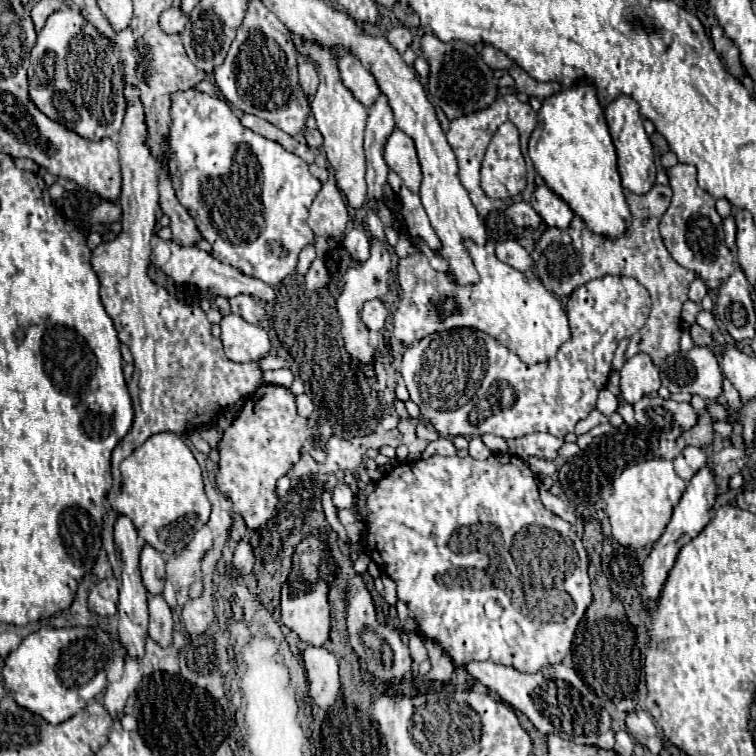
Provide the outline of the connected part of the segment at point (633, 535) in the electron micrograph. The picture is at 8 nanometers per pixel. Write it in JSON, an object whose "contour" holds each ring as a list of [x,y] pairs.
{"contour":[[[652,457],[642,463],[626,467],[612,483],[612,495],[606,501],[606,513],[612,525],[612,537],[622,545],[646,547],[660,539],[666,523],[670,521],[674,505],[680,501],[686,481],[674,473],[672,461]]]}

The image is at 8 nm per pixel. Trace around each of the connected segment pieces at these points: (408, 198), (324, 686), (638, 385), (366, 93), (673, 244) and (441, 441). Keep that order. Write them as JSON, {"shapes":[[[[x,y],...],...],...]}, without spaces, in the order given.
{"shapes":[[[[390,171],[388,175],[388,185],[392,187],[392,191],[400,197],[402,201],[402,217],[404,217],[404,225],[410,233],[410,237],[416,241],[416,239],[422,239],[424,243],[428,243],[428,247],[438,253],[440,249],[440,239],[436,237],[428,217],[426,217],[426,211],[422,207],[422,201],[420,201],[420,195],[418,193],[412,193],[404,183],[402,179]]],[[[312,645],[304,649],[302,657],[310,685],[310,697],[320,709],[328,709],[336,701],[340,691],[338,661],[328,649]]],[[[638,353],[626,361],[620,369],[620,399],[626,403],[636,403],[644,395],[660,389],[660,373],[652,363],[652,357],[646,353]]],[[[344,51],[338,57],[342,83],[354,93],[354,97],[358,97],[358,101],[362,101],[362,105],[372,105],[374,97],[378,97],[380,93],[376,77],[368,69],[364,69],[364,65],[350,51]]],[[[678,163],[670,167],[666,173],[670,177],[670,187],[674,191],[674,197],[668,211],[660,219],[660,235],[664,239],[664,245],[682,267],[694,271],[696,277],[704,279],[710,289],[716,289],[734,271],[732,253],[724,245],[722,219],[714,207],[716,199],[698,187],[694,165]]],[[[438,437],[436,441],[428,443],[428,447],[422,451],[420,457],[428,459],[428,457],[432,457],[432,455],[456,455],[456,447],[452,445],[450,439],[446,439],[446,437]]]]}

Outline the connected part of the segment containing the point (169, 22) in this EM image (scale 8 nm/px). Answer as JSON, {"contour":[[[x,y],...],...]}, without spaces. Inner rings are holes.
{"contour":[[[170,7],[160,15],[160,27],[166,33],[180,33],[188,23],[188,15],[180,7]]]}

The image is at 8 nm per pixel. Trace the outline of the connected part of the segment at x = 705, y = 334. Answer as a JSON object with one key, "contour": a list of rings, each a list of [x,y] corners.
{"contour":[[[692,325],[690,327],[690,335],[692,335],[692,341],[696,343],[696,345],[704,345],[704,347],[708,347],[708,345],[712,345],[712,333],[710,331],[706,331],[706,329],[702,329],[700,325]]]}

